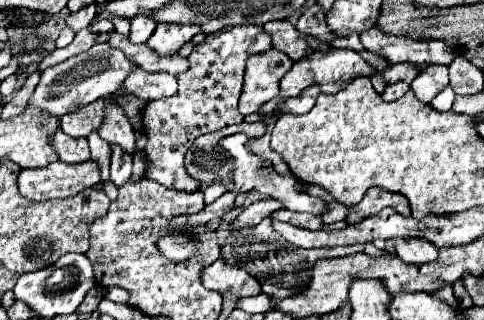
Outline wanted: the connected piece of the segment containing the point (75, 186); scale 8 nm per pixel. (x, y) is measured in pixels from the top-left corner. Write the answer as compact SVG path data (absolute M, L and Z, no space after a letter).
M61 160L47 168L21 170L17 176L19 192L35 202L51 198L67 198L99 182L99 164L87 160L83 164L63 164Z

